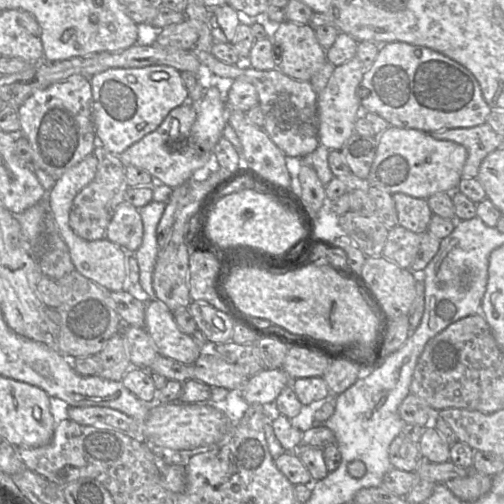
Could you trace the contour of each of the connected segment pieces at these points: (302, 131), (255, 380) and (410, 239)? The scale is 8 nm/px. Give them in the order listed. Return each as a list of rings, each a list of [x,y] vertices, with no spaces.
[[[240,59],[236,64],[219,60],[214,68],[208,68],[211,77],[204,77],[209,83],[231,82],[235,79],[253,84],[258,93],[258,104],[264,115],[263,129],[276,146],[291,158],[307,158],[319,145],[319,117],[317,93],[310,81],[295,80],[278,68],[258,70],[250,66],[249,60]]]
[[[283,368],[263,369],[248,378],[241,388],[244,400],[249,404],[271,406],[280,392],[291,384],[291,379]]]
[[[397,225],[389,230],[382,255],[402,268],[410,268],[420,242],[421,234]]]

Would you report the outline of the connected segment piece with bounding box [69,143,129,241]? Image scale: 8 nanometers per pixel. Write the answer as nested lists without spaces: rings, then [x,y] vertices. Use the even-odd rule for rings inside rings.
[[[100,143],[96,145],[93,154],[98,159],[95,177],[75,196],[69,214],[69,225],[73,232],[89,241],[106,238],[107,227],[117,207],[125,201],[129,188],[125,175],[126,165],[119,155],[111,153]]]

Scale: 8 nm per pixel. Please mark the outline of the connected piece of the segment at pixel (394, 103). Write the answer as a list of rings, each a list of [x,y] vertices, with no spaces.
[[[406,42],[380,45],[375,61],[363,75],[358,97],[363,111],[380,115],[389,125],[427,133],[481,125],[486,123],[492,111],[484,99],[479,82],[465,66],[433,49]]]

